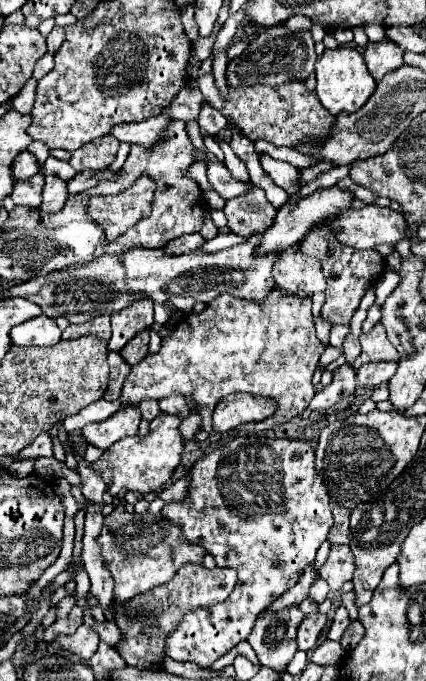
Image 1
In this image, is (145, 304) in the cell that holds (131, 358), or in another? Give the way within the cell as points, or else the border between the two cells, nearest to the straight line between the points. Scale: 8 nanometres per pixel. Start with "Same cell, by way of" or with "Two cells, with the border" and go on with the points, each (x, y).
Two cells, with the border (120, 352), (121, 349), (123, 349), (123, 347), (125, 347), (125, 345), (127, 345), (129, 341), (132, 341), (141, 331), (148, 329)

